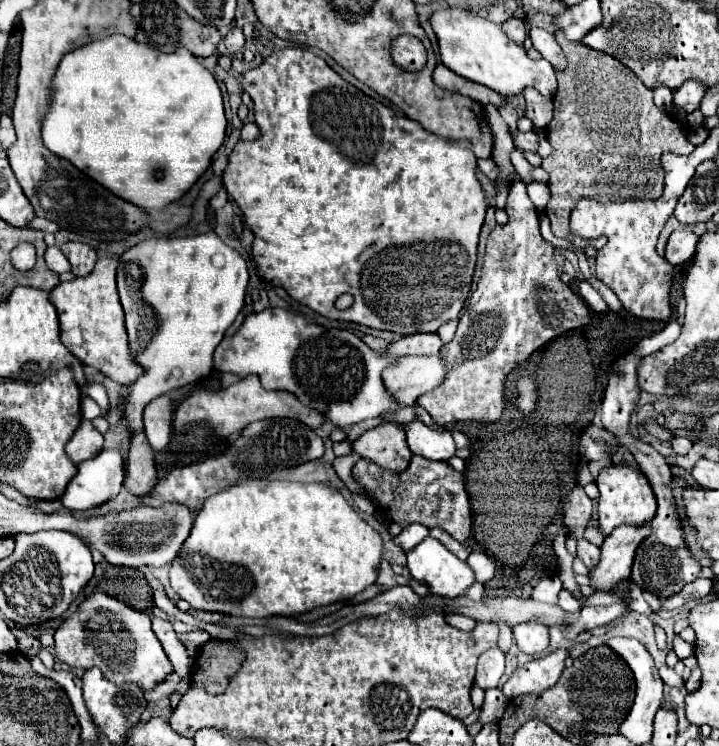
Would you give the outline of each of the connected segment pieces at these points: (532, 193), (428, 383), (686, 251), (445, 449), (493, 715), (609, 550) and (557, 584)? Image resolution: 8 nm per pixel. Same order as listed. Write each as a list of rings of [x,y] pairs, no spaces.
[[[528,183],[526,185],[528,187],[528,197],[532,199],[532,203],[536,205],[536,209],[538,211],[542,211],[544,207],[546,207],[546,203],[548,203],[548,199],[550,199],[550,191],[548,191],[548,187],[544,185],[544,183]]]
[[[440,355],[428,357],[400,357],[394,367],[384,369],[384,385],[388,387],[392,399],[400,407],[414,405],[416,399],[434,387],[438,387],[446,377],[446,365]]]
[[[680,227],[680,229],[676,229],[676,231],[670,235],[664,257],[666,257],[672,265],[686,263],[688,259],[694,257],[696,243],[698,243],[698,235],[696,235],[690,227]]]
[[[414,419],[404,425],[404,431],[414,455],[422,455],[432,461],[448,461],[456,453],[454,439],[448,429],[434,429],[420,419]]]
[[[486,689],[486,701],[482,705],[482,715],[480,715],[480,723],[488,723],[488,721],[498,721],[504,713],[508,705],[508,699],[504,697],[504,693],[500,689]]]
[[[644,523],[644,527],[616,527],[616,531],[604,539],[602,559],[590,573],[592,587],[610,591],[616,583],[630,579],[634,553],[648,535],[650,523]]]
[[[548,577],[542,579],[534,591],[532,591],[532,599],[542,601],[542,603],[558,603],[558,593],[562,591],[562,581],[558,577]]]

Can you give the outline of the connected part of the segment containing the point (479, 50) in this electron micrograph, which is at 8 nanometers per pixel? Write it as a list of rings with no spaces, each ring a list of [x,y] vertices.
[[[462,7],[440,9],[432,15],[432,29],[440,41],[440,57],[446,67],[454,73],[486,85],[504,97],[522,95],[526,87],[538,89],[544,97],[554,97],[556,93],[556,71],[546,59],[530,59],[524,45],[512,43],[500,25],[482,19]]]

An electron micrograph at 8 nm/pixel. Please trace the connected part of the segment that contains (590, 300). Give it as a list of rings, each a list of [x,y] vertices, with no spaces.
[[[582,281],[582,283],[578,285],[578,291],[580,291],[580,297],[586,301],[586,305],[588,305],[590,309],[594,309],[594,311],[606,311],[606,309],[608,309],[604,297],[590,285],[590,281]]]

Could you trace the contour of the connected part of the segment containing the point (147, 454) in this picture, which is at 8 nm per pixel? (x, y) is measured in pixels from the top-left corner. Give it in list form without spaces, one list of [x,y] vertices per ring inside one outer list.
[[[138,433],[132,437],[130,455],[128,455],[128,471],[124,479],[124,487],[132,495],[146,495],[156,485],[156,469],[154,469],[154,451],[148,447],[146,435]]]

